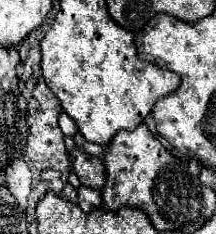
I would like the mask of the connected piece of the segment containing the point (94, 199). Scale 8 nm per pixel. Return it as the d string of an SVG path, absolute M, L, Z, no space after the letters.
M81 186L77 192L79 192L79 208L83 208L83 212L91 212L91 210L103 206L101 192L99 192L99 190L93 190L93 188L85 188L85 186Z

